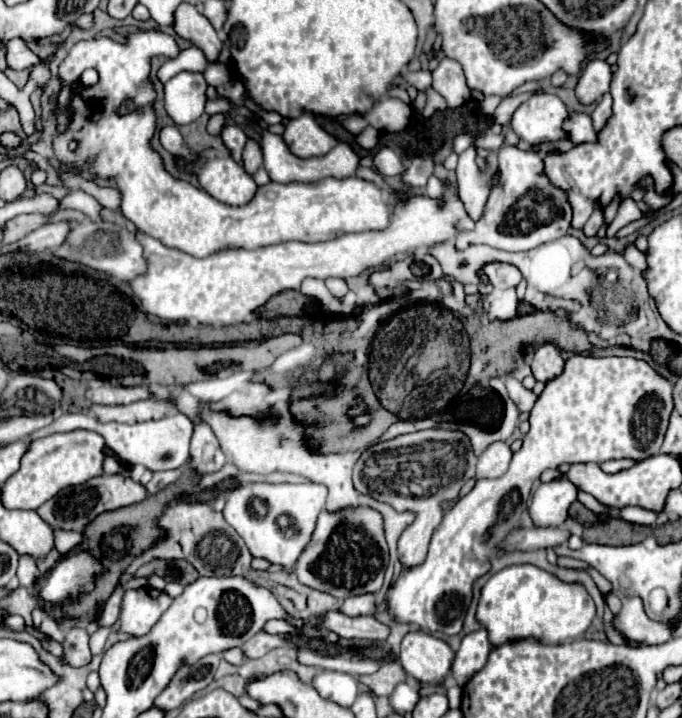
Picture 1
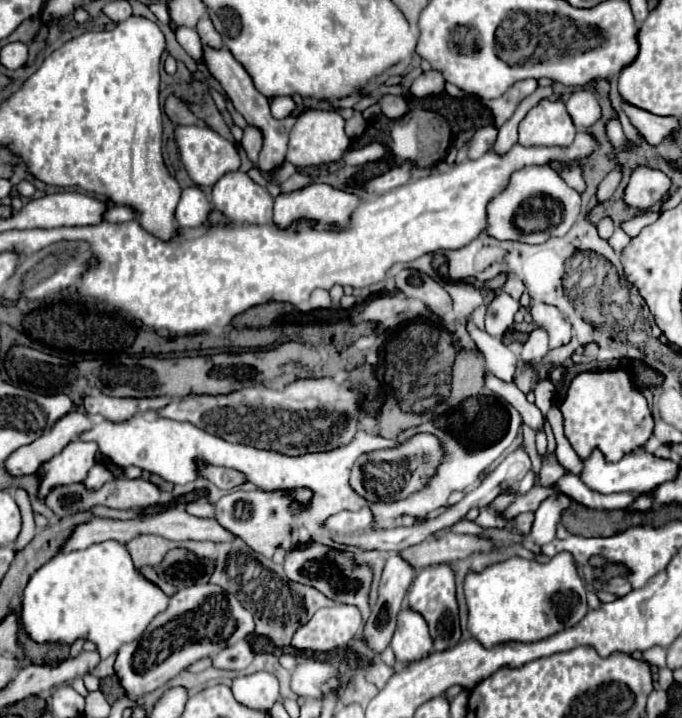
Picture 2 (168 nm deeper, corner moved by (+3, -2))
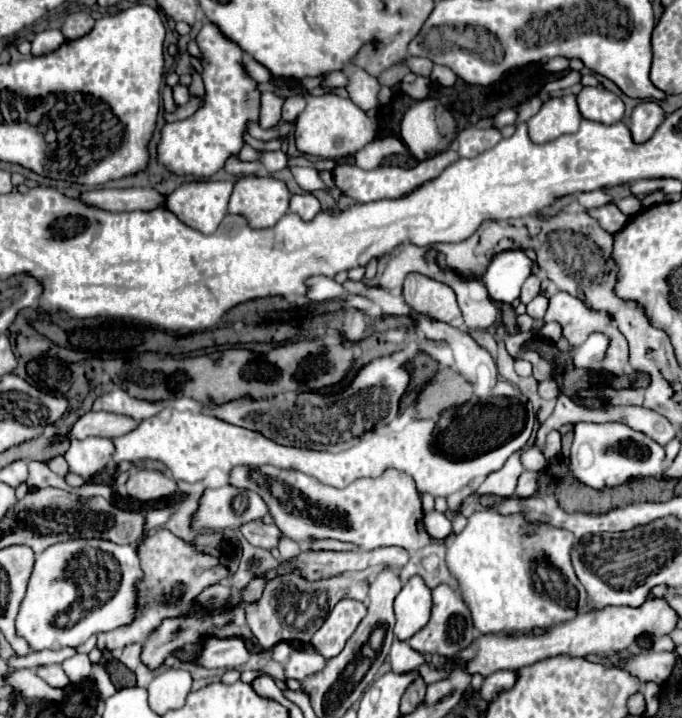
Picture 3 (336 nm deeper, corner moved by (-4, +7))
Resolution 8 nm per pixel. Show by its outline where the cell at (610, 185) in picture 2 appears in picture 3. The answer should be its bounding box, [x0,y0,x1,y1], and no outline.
[630,99,666,143]

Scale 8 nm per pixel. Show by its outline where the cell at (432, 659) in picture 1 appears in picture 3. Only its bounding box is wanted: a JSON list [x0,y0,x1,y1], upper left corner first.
[394,575,432,639]

